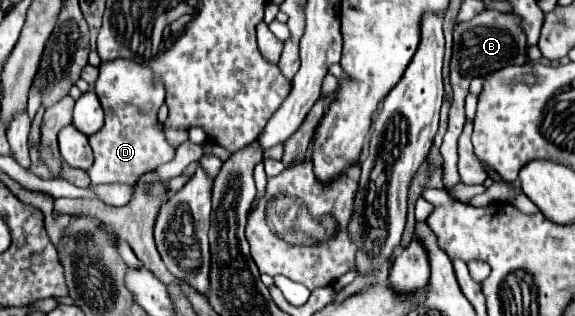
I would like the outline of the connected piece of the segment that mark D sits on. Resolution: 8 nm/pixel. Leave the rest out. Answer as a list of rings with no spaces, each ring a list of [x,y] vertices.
[[[130,59],[102,63],[94,91],[102,103],[106,121],[104,127],[90,137],[90,147],[96,157],[94,165],[88,169],[92,185],[134,185],[140,175],[174,159],[174,147],[166,141],[164,131],[158,127],[158,109],[164,103],[164,89],[162,85],[154,87],[152,71],[148,71],[148,67]]]

